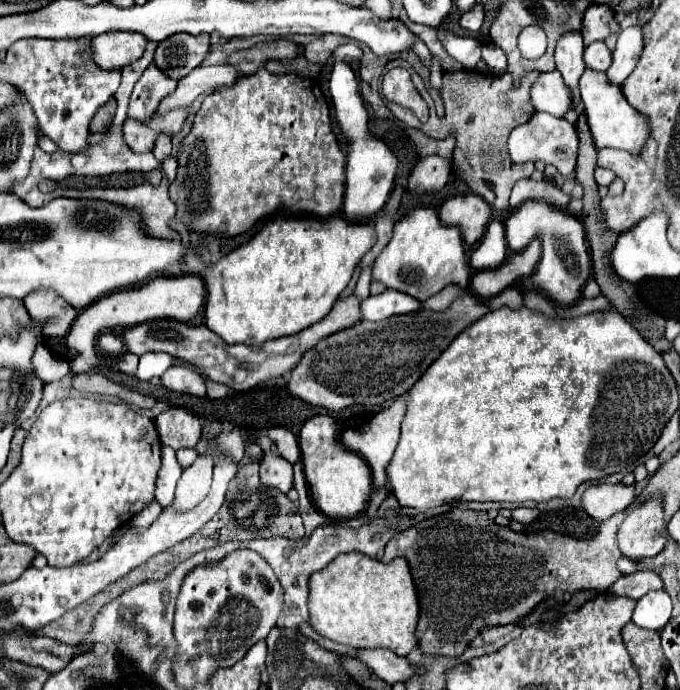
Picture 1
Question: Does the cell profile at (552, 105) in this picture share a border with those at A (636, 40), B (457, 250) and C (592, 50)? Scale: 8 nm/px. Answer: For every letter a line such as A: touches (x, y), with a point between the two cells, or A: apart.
A: apart
B: apart
C: apart

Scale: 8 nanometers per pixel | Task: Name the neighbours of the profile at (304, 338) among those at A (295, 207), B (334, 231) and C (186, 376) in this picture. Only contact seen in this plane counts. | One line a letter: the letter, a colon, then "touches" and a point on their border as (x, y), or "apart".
A: apart
B: touches (267, 339)
C: touches (193, 368)

